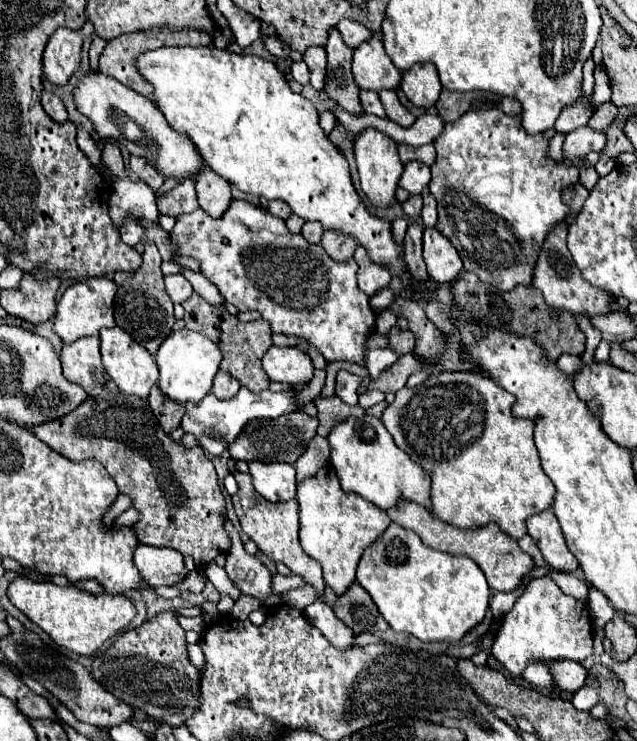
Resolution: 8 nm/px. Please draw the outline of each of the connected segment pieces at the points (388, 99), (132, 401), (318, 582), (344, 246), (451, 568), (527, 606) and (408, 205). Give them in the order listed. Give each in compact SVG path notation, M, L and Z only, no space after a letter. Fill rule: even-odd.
M382 91L380 93L380 101L388 113L388 119L402 125L402 127L412 127L416 121L416 115L412 115L398 99L398 95L394 91Z
M120 395L114 401L86 399L70 415L34 427L32 431L38 435L38 439L42 439L48 447L52 447L62 457L70 461L96 459L108 469L108 473L118 485L118 491L132 499L132 507L140 515L140 519L132 525L140 543L154 547L172 547L182 555L194 557L196 567L206 567L220 553L228 553L232 541L230 535L224 531L226 501L218 487L218 477L212 461L204 455L200 447L186 449L182 443L172 441L154 419L154 413L148 407L146 399L128 397L128 395Z
M234 473L234 477L238 481L238 493L232 495L232 505L240 519L242 531L260 547L260 551L268 559L272 559L274 563L284 563L292 573L302 575L308 585L316 587L322 593L326 587L326 583L322 579L322 567L318 565L318 561L314 561L310 555L304 553L304 549L300 547L300 541L298 541L298 529L300 529L298 501L292 499L292 501L284 501L284 503L270 503L260 493L256 493L248 473Z
M324 231L320 245L326 249L326 253L330 257L334 257L334 261L352 259L354 251L358 247L358 243L352 237L346 237L346 235L340 235L340 233L332 233L332 231Z
M396 523L364 551L356 581L370 593L394 631L410 633L420 641L460 641L484 619L490 599L486 577L472 559L432 551L414 531Z
M550 577L530 581L524 595L502 619L502 627L492 645L492 655L514 675L522 673L530 657L582 661L592 653L592 617L586 599L566 595Z
M412 195L402 207L404 207L406 215L408 215L412 221L418 221L418 219L420 219L420 209L422 209L422 195Z

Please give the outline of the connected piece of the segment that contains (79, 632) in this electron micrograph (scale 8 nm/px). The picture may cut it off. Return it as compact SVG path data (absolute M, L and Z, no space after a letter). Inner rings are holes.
M18 575L14 581L10 581L8 599L32 623L42 627L60 647L66 647L78 655L92 655L116 631L128 627L136 615L132 601L124 595L92 595L76 585L58 587L54 583L36 583L24 575Z

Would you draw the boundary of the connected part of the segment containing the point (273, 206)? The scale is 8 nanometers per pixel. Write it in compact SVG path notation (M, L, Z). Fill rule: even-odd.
M270 201L268 203L268 211L274 215L274 217L280 217L280 219L288 219L290 217L290 207L286 205L286 203L282 203L282 201Z

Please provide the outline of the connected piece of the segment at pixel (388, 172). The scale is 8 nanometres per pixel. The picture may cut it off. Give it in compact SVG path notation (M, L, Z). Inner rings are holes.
M368 127L368 129L364 129L362 133L356 135L354 153L356 153L362 191L366 193L366 197L378 207L386 207L386 205L394 203L394 193L396 193L396 187L398 187L398 179L404 171L404 165L398 157L396 143L386 133L380 133L378 129Z

